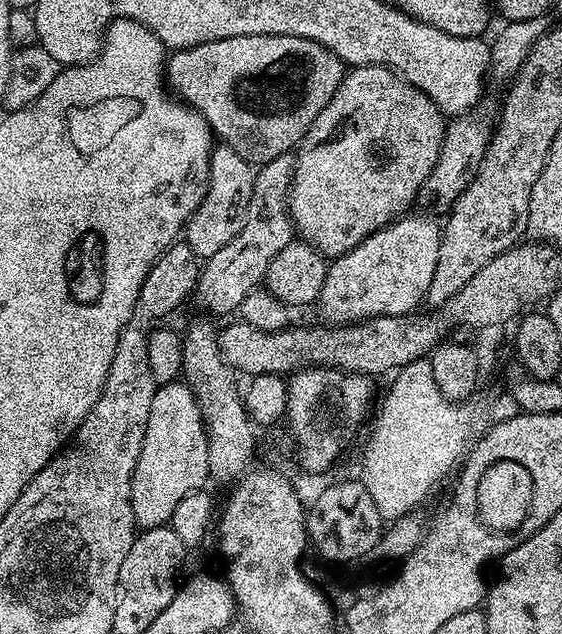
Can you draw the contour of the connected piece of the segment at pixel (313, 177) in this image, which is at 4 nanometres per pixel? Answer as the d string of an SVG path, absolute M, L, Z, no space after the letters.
M359 65L350 68L346 72L345 78L339 83L335 95L327 103L327 107L323 107L323 111L319 111L315 123L311 123L307 135L295 150L293 185L289 188L289 218L293 221L296 236L309 245L315 246L320 253L325 254L326 258L332 259L342 257L347 251L351 251L359 243L363 243L363 239L367 239L375 231L383 228L384 225L390 225L397 220L410 208L408 205L416 197L419 197L423 183L431 175L431 171L439 159L439 151L445 138L446 124L447 121L441 112L441 108L426 93L404 81L393 70L386 69L383 65Z

